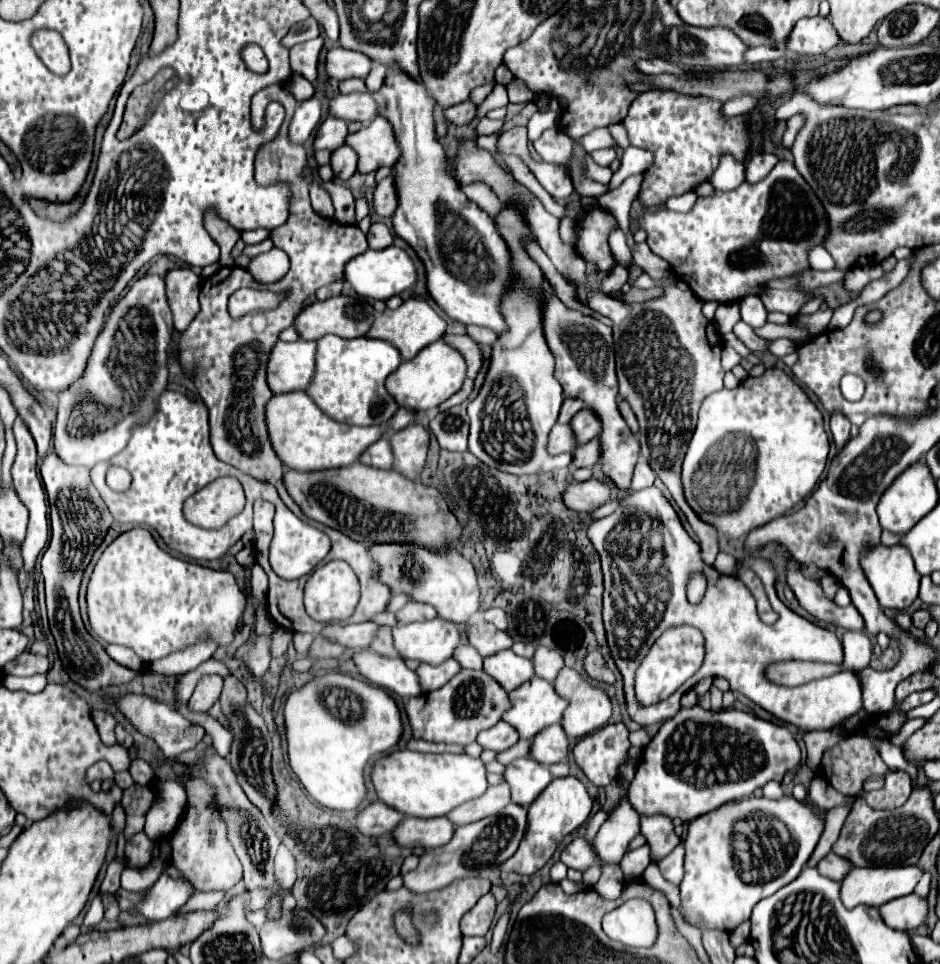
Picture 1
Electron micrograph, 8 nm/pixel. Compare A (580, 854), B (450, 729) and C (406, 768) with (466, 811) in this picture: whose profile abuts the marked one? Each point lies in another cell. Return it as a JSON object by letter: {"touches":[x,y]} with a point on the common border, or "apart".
{"A":"apart","B":"apart","C":{"touches":[469,800]}}

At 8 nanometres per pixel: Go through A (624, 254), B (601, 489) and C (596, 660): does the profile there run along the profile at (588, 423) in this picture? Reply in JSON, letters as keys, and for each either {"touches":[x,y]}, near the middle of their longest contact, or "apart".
{"A":"apart","B":"apart","C":"apart"}

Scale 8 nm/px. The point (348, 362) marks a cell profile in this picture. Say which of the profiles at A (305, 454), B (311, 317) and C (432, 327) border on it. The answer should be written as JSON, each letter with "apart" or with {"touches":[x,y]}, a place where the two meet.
{"A":{"touches":[335,419]},"B":{"touches":[340,337]},"C":{"touches":[388,341]}}

